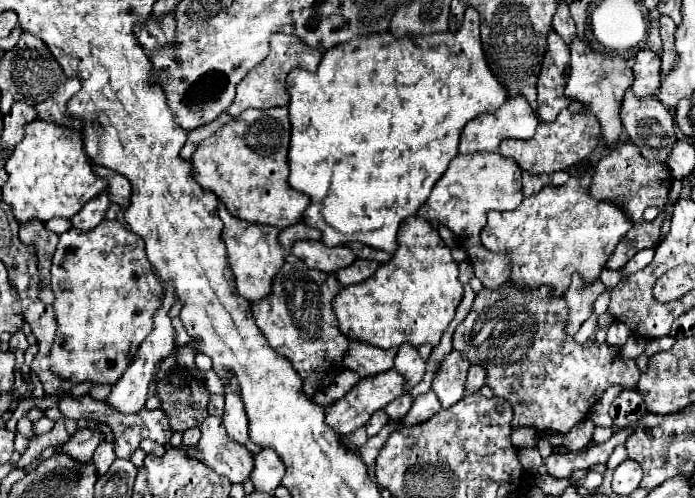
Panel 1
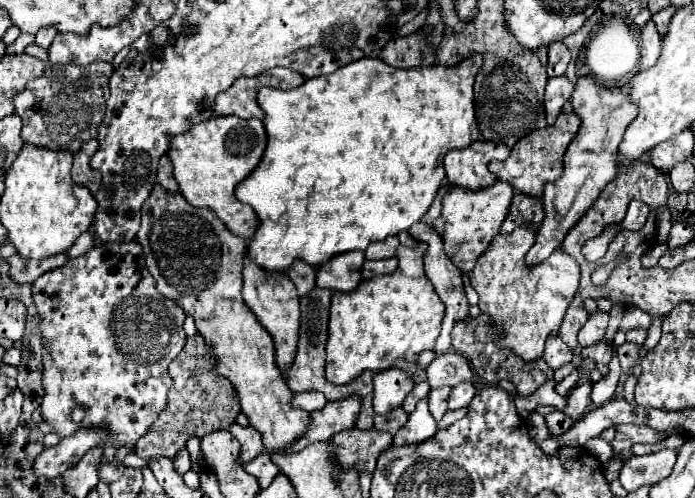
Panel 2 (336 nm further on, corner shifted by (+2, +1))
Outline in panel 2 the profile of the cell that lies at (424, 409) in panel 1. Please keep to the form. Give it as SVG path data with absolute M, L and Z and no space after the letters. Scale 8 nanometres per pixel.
M347 429L335 433L331 443L337 447L335 457L343 467L353 467L359 473L373 473L379 453L393 443L393 435L379 433L377 429Z

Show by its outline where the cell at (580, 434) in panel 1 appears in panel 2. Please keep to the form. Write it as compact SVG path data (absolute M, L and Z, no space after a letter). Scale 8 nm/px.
M617 425L616 433L613 439L613 449L629 449L635 443L659 443L663 437L643 425Z

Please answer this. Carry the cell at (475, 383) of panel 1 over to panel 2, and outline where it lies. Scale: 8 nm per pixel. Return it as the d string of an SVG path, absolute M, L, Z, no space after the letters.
M463 381L459 385L453 387L451 397L449 397L449 409L459 409L459 407L467 407L471 403L471 397L475 397L477 389L471 381Z

